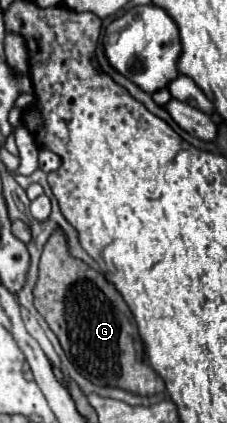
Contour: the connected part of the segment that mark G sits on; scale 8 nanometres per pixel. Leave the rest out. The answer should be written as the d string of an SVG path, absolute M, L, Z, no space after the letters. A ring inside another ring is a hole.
M56 229L44 245L40 265L38 265L38 281L36 281L36 287L32 293L34 293L34 307L46 319L50 329L56 333L66 357L70 359L70 363L76 367L76 371L82 377L86 377L94 385L118 387L118 389L124 389L124 391L130 391L130 393L142 395L142 397L164 393L166 387L164 387L162 377L158 377L154 373L154 369L144 361L144 357L136 349L138 329L136 329L132 313L130 313L128 305L124 303L122 295L114 289L114 285L110 281L106 281L106 277L102 273L94 271L92 267L88 267L86 263L82 263L80 259L70 255L66 235L60 229Z

